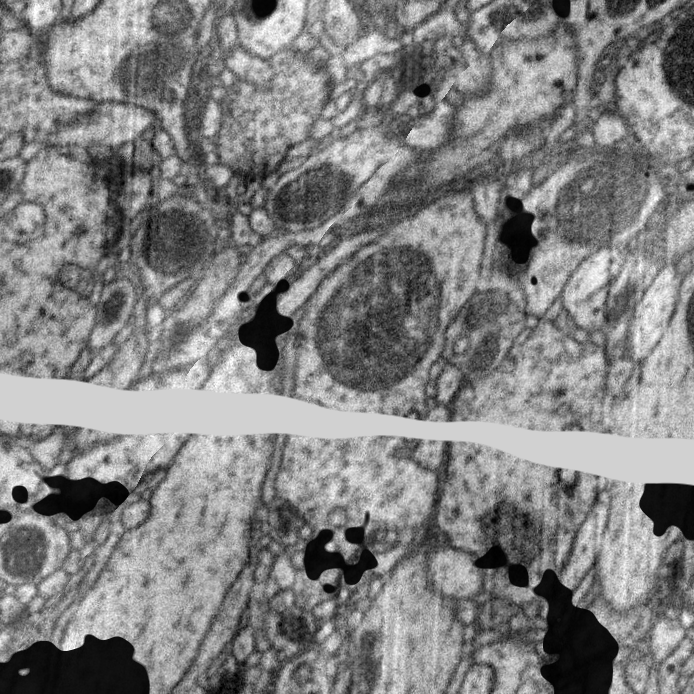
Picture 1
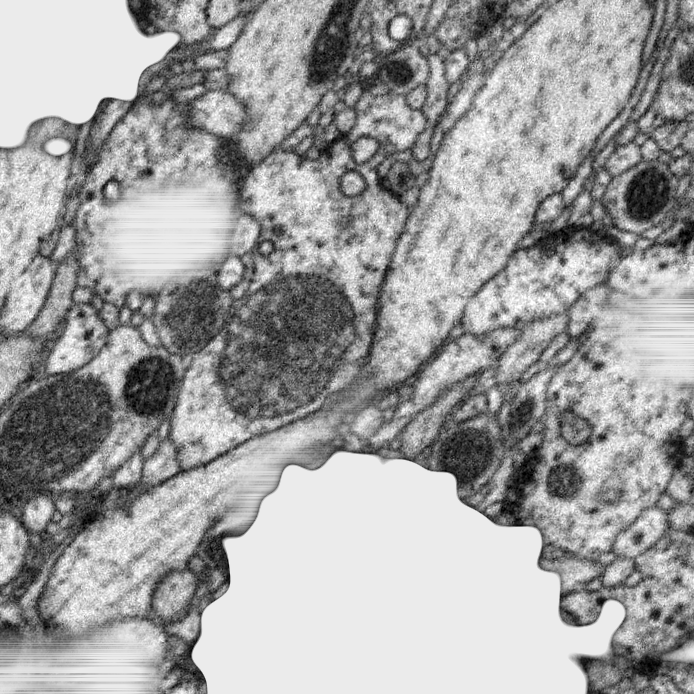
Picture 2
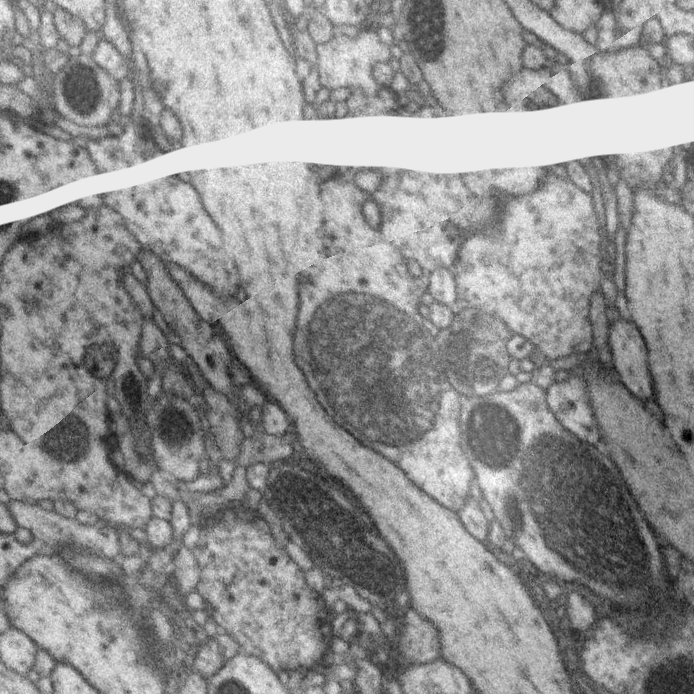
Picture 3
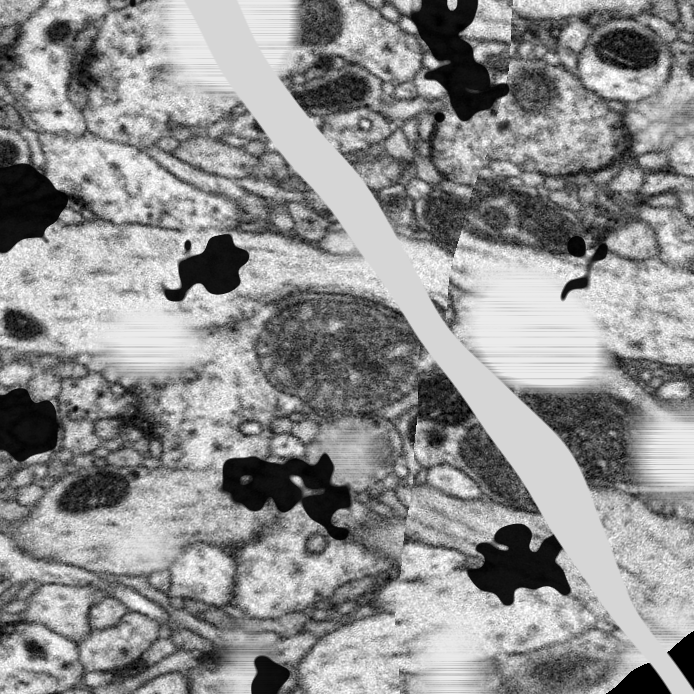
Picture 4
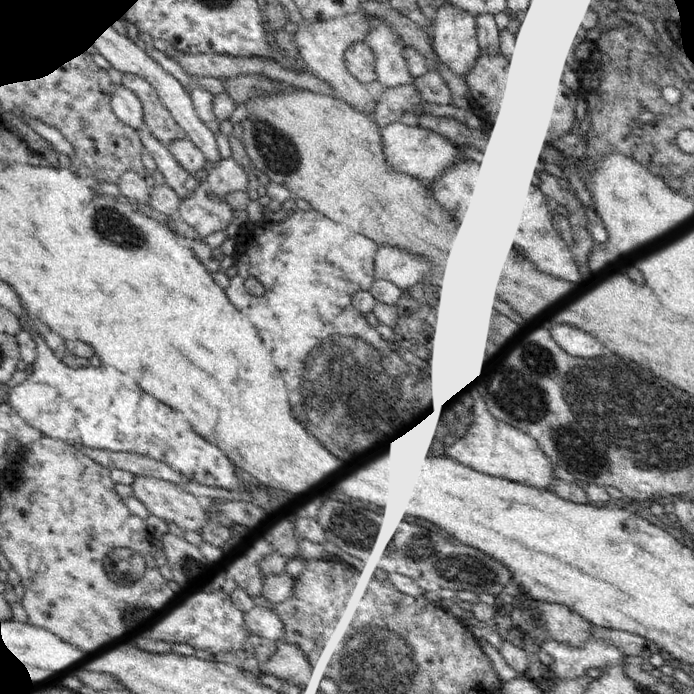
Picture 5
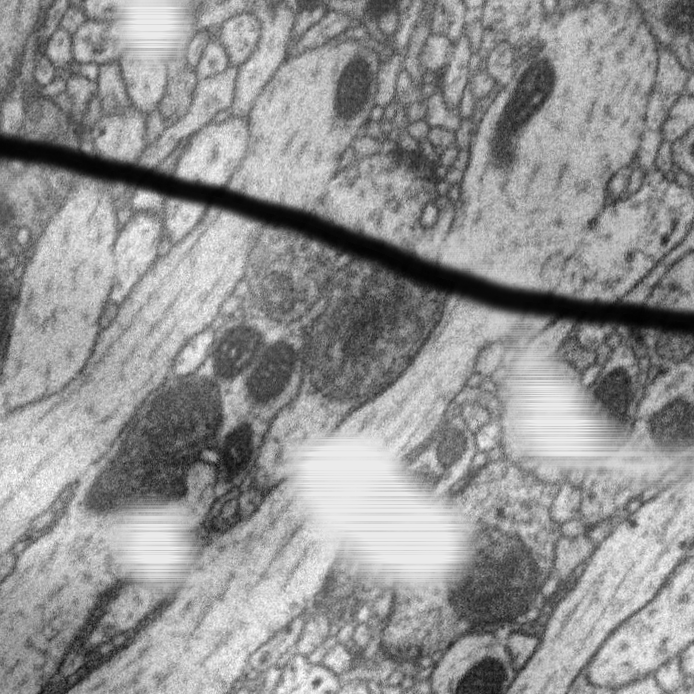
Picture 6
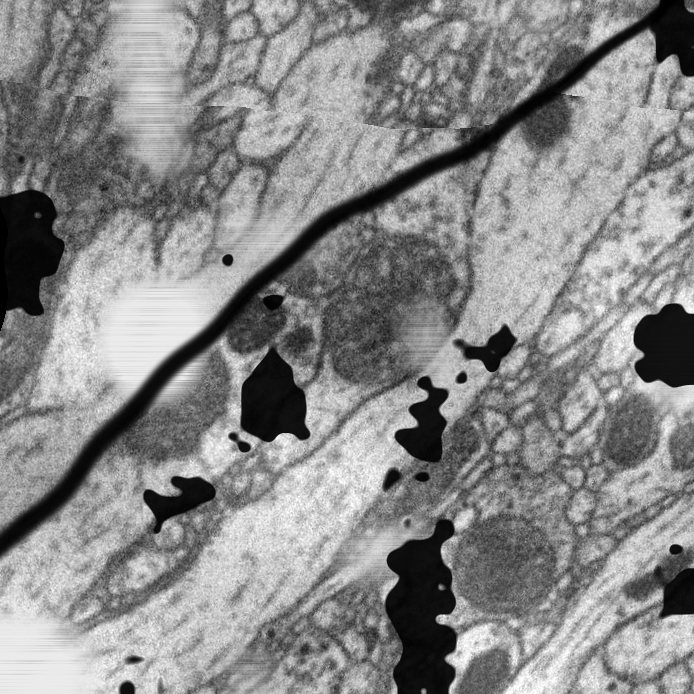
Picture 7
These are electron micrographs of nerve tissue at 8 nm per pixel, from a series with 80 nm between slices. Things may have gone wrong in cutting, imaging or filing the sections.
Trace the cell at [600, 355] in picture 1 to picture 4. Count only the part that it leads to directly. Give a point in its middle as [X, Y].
[276, 575]

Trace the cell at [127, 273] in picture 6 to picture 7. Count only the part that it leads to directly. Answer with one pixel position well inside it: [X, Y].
[183, 253]

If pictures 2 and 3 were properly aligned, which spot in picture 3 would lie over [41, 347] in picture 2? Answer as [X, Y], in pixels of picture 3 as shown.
[612, 421]

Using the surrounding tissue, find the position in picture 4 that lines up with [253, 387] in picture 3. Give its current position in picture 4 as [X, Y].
[305, 239]

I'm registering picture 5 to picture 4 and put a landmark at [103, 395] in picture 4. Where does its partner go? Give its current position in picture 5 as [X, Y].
[217, 225]

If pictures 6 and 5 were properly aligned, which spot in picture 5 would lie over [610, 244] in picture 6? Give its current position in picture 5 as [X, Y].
[110, 401]

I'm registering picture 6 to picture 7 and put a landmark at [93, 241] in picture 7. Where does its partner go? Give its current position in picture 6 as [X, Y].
[48, 253]

